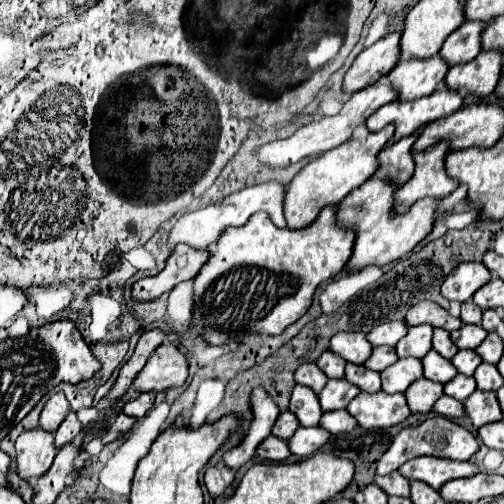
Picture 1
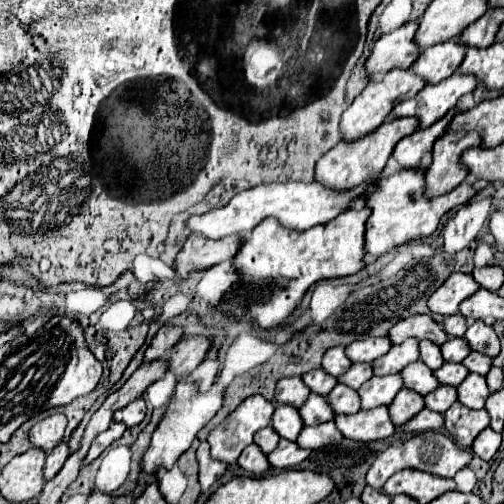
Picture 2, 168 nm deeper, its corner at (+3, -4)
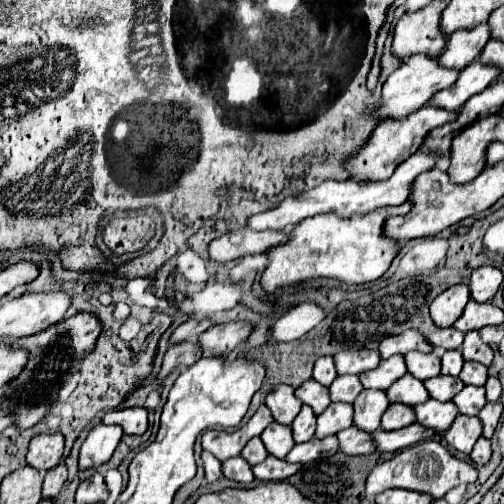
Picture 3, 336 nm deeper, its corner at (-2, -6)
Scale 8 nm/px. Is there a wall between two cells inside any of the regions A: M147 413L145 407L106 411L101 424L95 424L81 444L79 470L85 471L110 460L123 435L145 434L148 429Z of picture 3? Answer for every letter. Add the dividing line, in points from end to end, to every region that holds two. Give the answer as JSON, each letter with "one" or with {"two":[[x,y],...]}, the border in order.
{"A":{"two":[[101,424],[117,425],[124,434]]}}

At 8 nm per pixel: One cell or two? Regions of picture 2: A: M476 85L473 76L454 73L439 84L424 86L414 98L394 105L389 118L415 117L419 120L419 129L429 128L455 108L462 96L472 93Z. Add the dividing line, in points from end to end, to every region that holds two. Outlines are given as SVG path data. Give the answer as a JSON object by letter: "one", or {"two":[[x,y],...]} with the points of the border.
{"A":"one"}

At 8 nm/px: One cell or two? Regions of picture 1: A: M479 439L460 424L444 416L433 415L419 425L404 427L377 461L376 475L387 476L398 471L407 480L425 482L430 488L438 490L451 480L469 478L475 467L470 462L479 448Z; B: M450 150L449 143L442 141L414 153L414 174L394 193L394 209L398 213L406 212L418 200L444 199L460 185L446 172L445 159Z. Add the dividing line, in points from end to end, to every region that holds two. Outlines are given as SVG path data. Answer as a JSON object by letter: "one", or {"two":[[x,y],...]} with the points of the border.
{"A":{"two":[[469,461],[459,461],[433,455],[420,455],[405,461],[398,470]]},"B":"one"}

